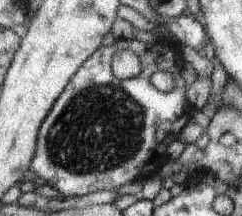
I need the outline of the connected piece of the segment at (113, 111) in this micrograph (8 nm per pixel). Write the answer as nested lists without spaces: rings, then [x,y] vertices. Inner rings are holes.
[[[164,36],[150,43],[119,38],[112,45],[99,46],[73,74],[39,126],[30,169],[65,197],[84,196],[101,190],[114,191],[128,181],[145,180],[155,175],[169,159],[168,145],[179,139],[181,129],[192,117],[191,105],[186,98],[186,83],[180,74],[184,61],[181,45],[177,41],[168,41]],[[129,49],[139,56],[142,70],[135,77],[120,80],[113,73],[113,55],[117,50]],[[159,70],[169,72],[175,78],[176,86],[169,93],[159,91],[151,83],[151,75]]]

